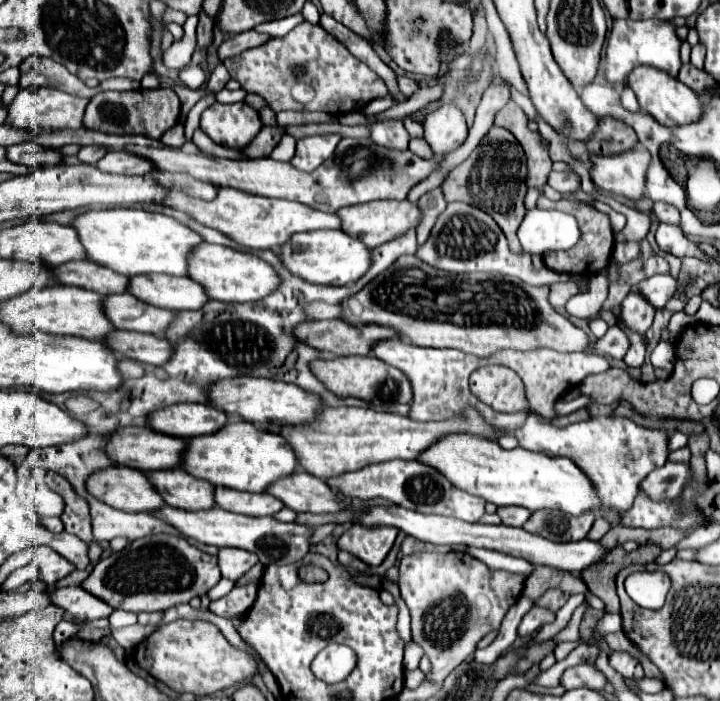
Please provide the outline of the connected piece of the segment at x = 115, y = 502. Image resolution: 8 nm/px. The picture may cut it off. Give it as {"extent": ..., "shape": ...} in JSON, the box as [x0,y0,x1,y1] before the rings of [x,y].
{"extent":[88,467,166,511],"shape":[[[110,467],[88,479],[88,491],[100,501],[122,511],[158,511],[166,505],[144,471],[132,467]]]}

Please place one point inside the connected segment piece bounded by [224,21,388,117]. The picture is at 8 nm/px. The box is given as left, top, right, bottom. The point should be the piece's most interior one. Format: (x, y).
(307, 70)

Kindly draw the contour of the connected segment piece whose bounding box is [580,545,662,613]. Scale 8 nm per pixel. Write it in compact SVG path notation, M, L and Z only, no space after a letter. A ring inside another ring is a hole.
M644 545L632 553L626 553L622 547L614 547L600 563L594 563L588 569L584 569L580 577L588 585L588 589L606 603L608 613L620 613L620 601L614 585L616 575L620 573L620 567L652 563L660 555L660 551L662 549L656 545Z

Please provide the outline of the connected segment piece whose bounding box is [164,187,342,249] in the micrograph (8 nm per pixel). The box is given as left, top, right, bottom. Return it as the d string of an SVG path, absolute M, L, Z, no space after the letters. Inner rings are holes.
M220 187L220 195L214 201L202 201L202 199L188 199L188 195L172 195L172 199L168 199L168 203L164 203L168 207L174 207L178 211L186 211L192 219L200 221L206 227L218 229L224 235L228 235L230 239L234 239L236 243L250 247L250 249L272 249L272 247L282 247L294 233L302 233L302 231L312 231L312 229L320 229L320 227L328 227L328 229L342 229L342 221L338 217L338 213L324 213L324 211L316 211L304 203L298 201L284 201L284 199L268 199L268 197L260 197L260 195L250 195L232 187Z

